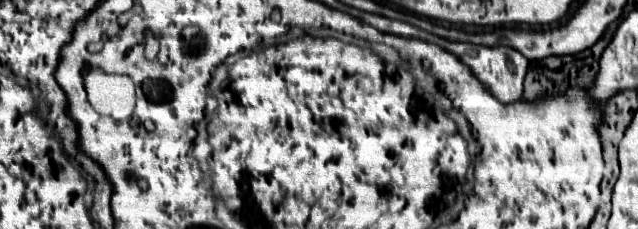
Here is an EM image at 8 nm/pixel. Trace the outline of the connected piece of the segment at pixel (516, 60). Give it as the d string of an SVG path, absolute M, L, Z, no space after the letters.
M442 38L448 46L446 50L458 54L464 58L464 62L474 70L474 74L478 74L478 78L482 78L482 82L486 82L490 86L490 90L494 90L494 96L500 98L500 102L516 102L522 98L522 82L526 76L526 68L528 68L528 60L514 48L510 46L476 46L470 42L456 42L456 40L446 40Z

